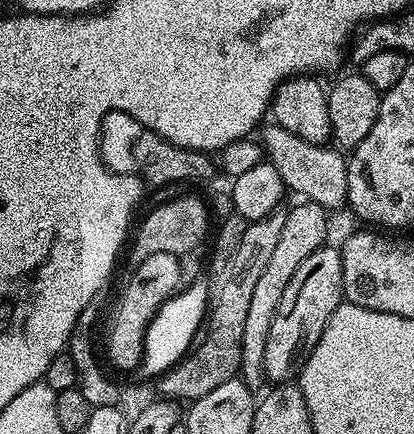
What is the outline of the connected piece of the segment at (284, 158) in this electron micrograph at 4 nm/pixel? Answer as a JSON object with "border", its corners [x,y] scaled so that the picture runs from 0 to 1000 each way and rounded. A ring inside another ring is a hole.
{"border":[[[664,286],[640,288],[635,300],[633,334],[645,371],[671,387],[671,406],[681,406],[688,431],[703,445],[708,438],[727,447],[727,459],[768,470],[795,488],[809,488],[821,472],[829,477],[838,468],[841,376],[833,357],[821,357],[829,353],[819,343],[792,332],[729,323],[729,313],[715,313],[710,304]]]}

